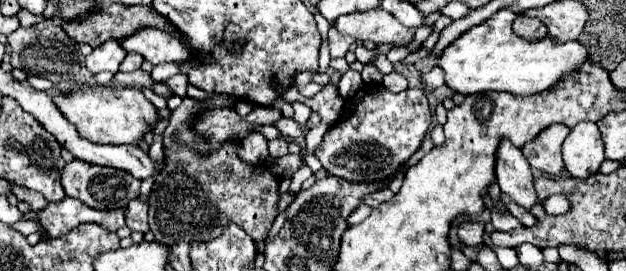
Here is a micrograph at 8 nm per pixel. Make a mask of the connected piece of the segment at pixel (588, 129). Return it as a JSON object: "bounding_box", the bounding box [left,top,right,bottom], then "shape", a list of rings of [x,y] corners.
{"bounding_box":[562,122,604,178],"shape":[[[594,122],[576,124],[562,144],[562,158],[572,178],[588,178],[604,162],[604,148]]]}

